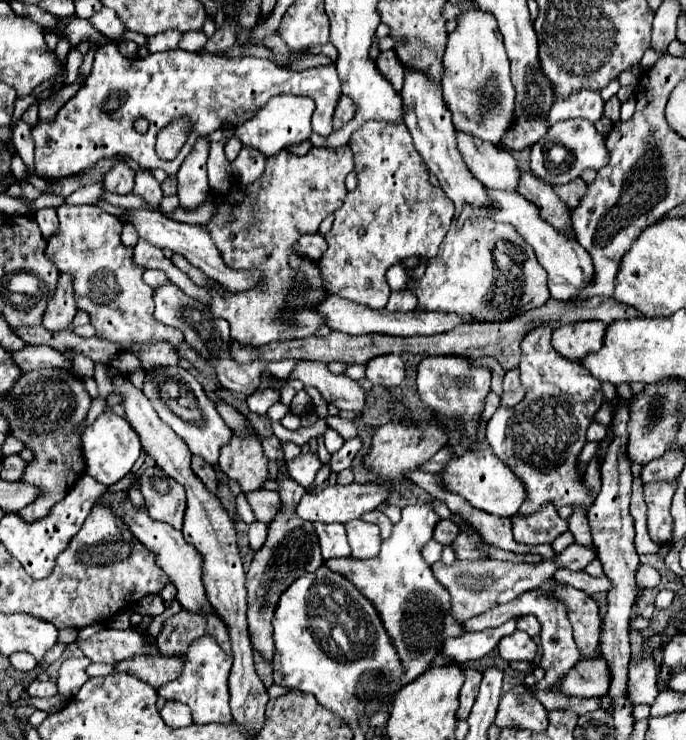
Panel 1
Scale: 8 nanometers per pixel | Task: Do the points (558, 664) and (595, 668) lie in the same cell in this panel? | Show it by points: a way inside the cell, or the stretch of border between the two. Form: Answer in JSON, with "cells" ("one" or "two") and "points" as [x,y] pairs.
{"cells":"two","points":[[583,658],[556,683],[555,690],[559,691],[562,697],[584,699],[601,697]]}

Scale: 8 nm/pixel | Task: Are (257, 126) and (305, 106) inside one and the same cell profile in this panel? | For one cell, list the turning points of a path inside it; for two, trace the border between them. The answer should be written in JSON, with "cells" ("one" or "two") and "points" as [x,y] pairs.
{"cells":"one","points":[[281,115]]}

